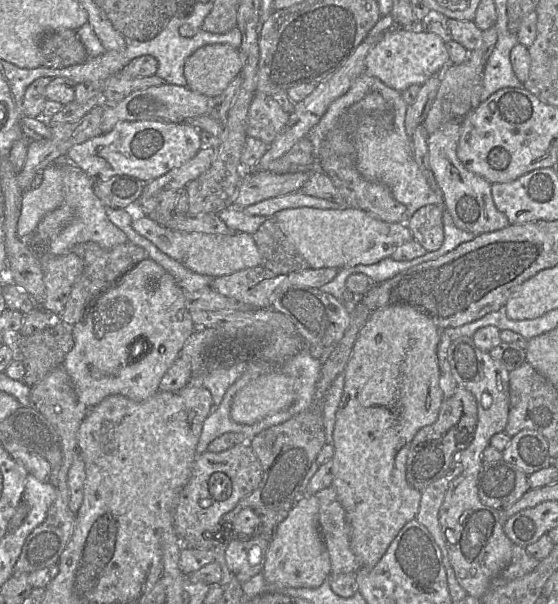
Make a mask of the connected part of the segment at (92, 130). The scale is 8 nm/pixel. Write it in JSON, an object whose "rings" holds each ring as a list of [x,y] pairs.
{"rings":[[[101,102],[77,121],[51,126],[52,136],[48,139],[29,141],[28,152],[24,166],[17,175],[17,182],[21,191],[28,190],[34,176],[38,172],[42,172],[45,167],[52,164],[58,157],[65,156],[72,146],[83,143],[88,139],[102,134],[100,125],[104,112],[104,106],[105,104]]]}

